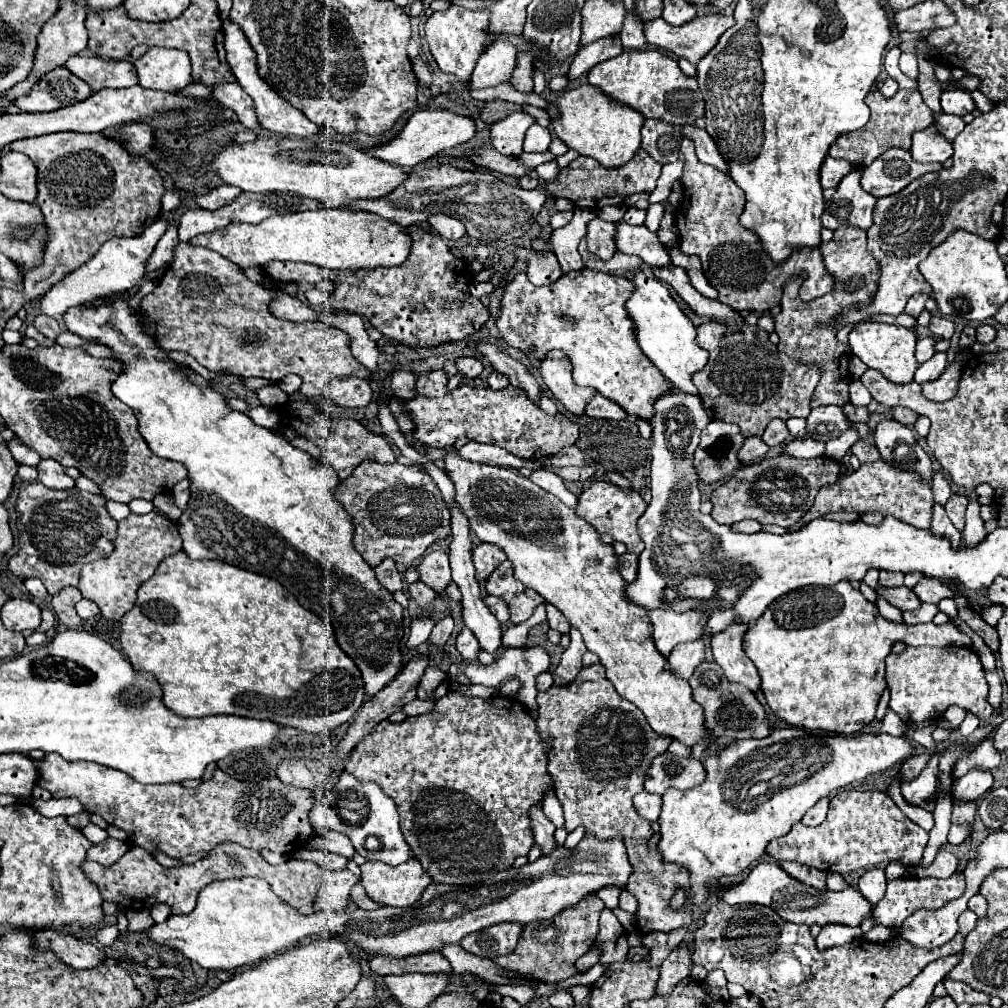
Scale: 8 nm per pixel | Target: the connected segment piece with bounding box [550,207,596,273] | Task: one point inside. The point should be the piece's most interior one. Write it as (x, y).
(565, 240)

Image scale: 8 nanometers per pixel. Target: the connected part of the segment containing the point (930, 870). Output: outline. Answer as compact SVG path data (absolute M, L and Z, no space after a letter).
M940 849L936 859L928 867L916 867L912 877L950 877L956 871L956 867L958 859L952 853Z

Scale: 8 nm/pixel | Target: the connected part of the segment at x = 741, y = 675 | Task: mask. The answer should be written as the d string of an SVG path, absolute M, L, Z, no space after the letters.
M736 623L730 625L728 629L714 633L710 643L712 643L712 653L714 661L722 667L726 679L732 683L746 685L752 693L760 689L760 675L756 665L746 657L742 649L742 635L746 633L748 625Z

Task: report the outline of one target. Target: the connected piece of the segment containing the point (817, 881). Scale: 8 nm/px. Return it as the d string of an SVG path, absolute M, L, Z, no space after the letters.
M780 861L780 867L788 875L798 879L800 883L810 885L810 887L820 889L820 891L826 891L826 871L820 871L820 869L814 869L814 867L796 863L796 861Z

